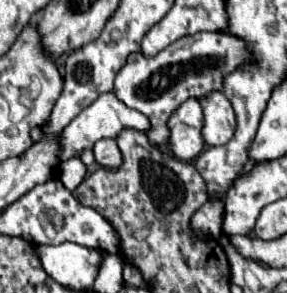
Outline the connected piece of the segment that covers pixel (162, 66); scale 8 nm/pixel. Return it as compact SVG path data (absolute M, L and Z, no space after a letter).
M195 33L171 43L159 55L147 59L141 53L131 53L127 63L115 77L113 93L127 105L141 111L151 127L145 131L151 145L163 145L169 139L167 119L189 97L203 97L223 89L223 77L239 65L251 61L247 45L227 33Z

